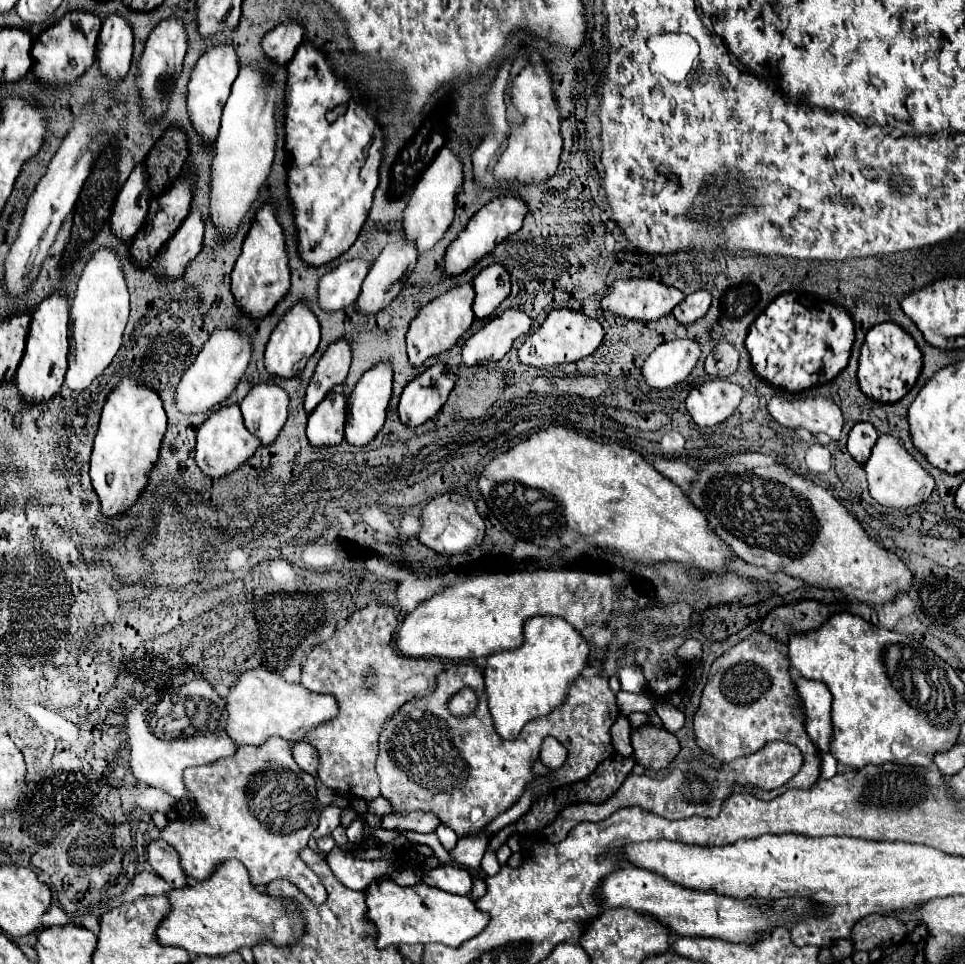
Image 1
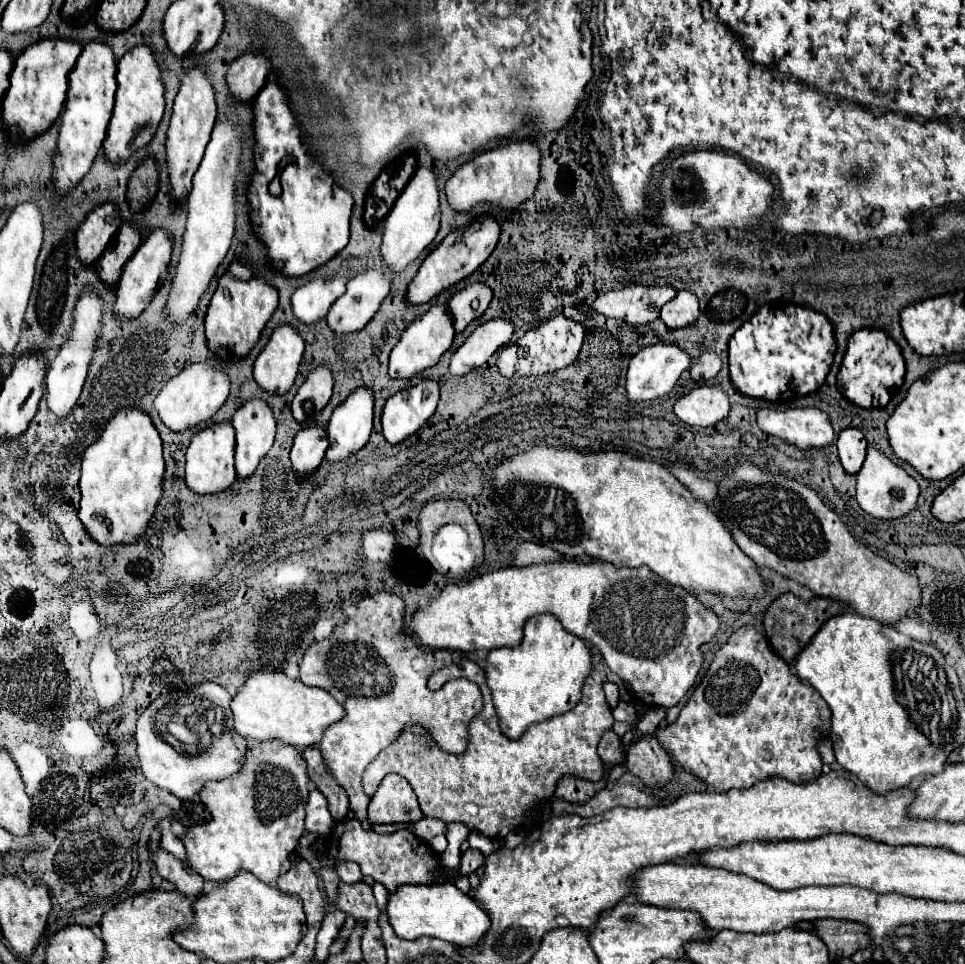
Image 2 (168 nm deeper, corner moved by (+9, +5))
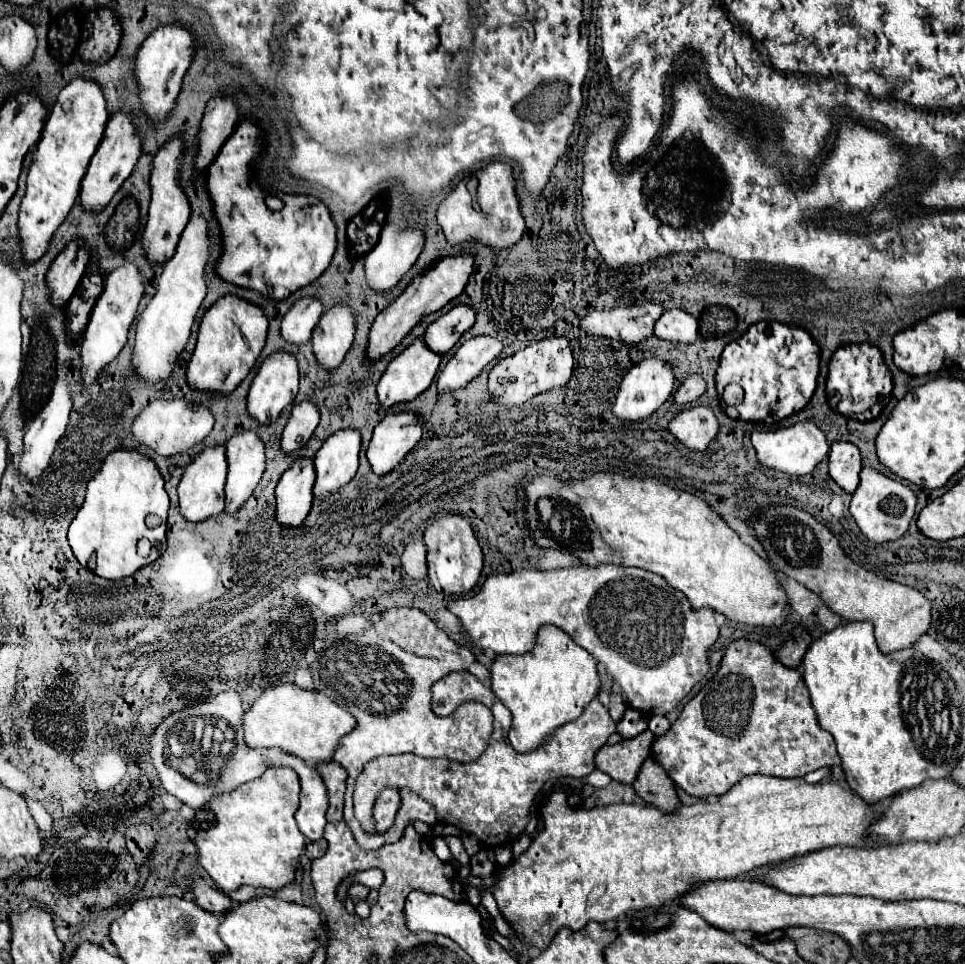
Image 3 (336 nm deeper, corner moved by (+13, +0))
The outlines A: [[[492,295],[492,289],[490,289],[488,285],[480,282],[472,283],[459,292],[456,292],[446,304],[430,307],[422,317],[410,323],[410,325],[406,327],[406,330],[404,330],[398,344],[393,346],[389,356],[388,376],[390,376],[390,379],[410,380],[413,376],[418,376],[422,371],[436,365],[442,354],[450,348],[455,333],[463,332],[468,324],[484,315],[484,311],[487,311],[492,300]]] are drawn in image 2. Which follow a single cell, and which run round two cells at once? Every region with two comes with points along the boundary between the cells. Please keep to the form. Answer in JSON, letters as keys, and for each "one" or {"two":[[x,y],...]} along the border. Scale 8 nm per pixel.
{"A":{"two":[[446,304],[445,307],[455,332]]}}

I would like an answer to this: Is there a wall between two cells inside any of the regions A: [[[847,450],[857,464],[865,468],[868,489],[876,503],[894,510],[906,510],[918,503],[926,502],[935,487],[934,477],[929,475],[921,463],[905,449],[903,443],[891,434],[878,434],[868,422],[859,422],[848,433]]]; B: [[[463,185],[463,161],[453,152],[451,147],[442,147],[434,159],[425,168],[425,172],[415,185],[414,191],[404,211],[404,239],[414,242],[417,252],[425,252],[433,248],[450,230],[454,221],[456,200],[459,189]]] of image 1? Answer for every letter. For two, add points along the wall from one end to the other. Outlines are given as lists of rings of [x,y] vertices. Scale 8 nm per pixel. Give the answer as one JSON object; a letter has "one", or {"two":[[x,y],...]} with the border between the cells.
{"A":{"two":[[879,435],[871,450],[863,464]]},"B":"one"}

